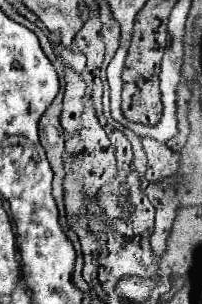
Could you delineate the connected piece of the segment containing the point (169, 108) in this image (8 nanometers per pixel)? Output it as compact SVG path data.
M165 104L165 116L161 116L161 120L155 126L131 124L127 118L117 120L117 122L127 126L129 130L133 130L137 136L149 136L149 138L155 138L159 142L167 142L169 138L173 138L177 134L177 124L171 124L171 120L177 120L175 118L175 104Z

